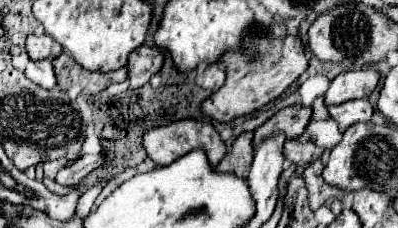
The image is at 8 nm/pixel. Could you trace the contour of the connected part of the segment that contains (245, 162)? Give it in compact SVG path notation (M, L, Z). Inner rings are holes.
M247 131L247 133L241 133L231 151L219 161L219 165L215 167L217 171L235 171L237 175L245 175L245 171L251 167L251 161L253 161L253 133Z

